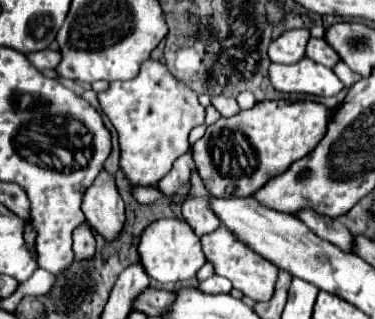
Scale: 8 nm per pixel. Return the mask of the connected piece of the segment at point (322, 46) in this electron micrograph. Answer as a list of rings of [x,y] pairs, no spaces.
[[[315,37],[309,39],[309,45],[307,45],[305,55],[309,59],[325,65],[325,67],[333,67],[339,61],[339,55],[327,45],[327,41],[325,39],[315,39]]]

